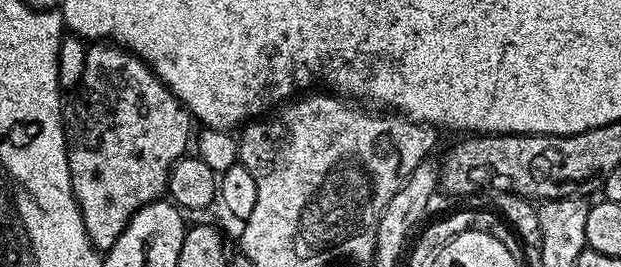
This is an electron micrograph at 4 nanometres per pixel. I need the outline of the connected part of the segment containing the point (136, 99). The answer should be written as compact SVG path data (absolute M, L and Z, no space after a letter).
M94 43L87 48L82 77L73 92L75 92L74 98L71 101L69 98L62 110L62 123L66 131L66 154L68 155L68 171L72 179L72 191L76 203L80 207L80 215L84 219L84 227L88 231L90 242L94 244L95 249L105 251L114 246L116 239L120 239L124 227L128 227L128 223L134 218L136 211L140 211L145 205L150 205L159 200L167 192L166 184L170 178L170 168L187 152L186 144L189 141L191 144L190 125L192 126L192 118L190 112L176 99L176 95L172 95L172 91L150 70L148 65L144 64L139 57L135 57L133 53L123 49L122 46L113 43Z

